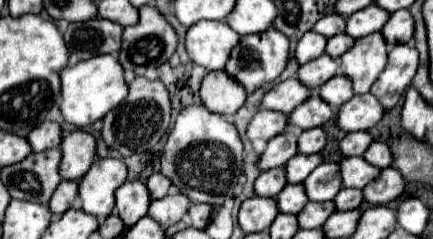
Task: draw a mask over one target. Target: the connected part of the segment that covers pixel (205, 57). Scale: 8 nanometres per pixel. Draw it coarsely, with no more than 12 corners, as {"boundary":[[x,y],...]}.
{"boundary":[[224,20],[190,26],[186,50],[206,70],[222,70],[240,34]]}

